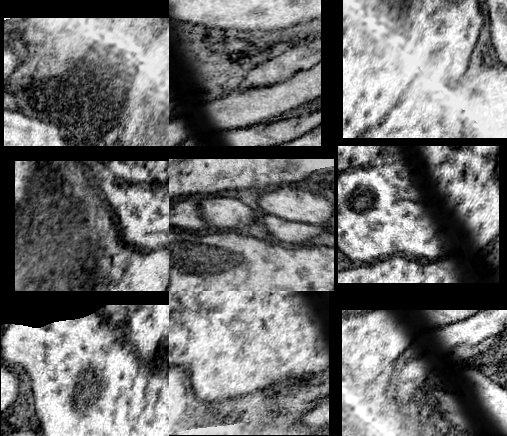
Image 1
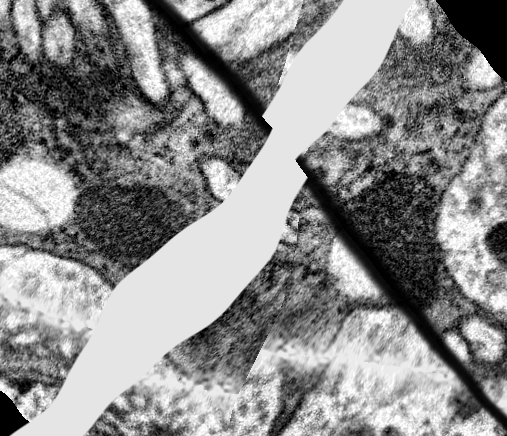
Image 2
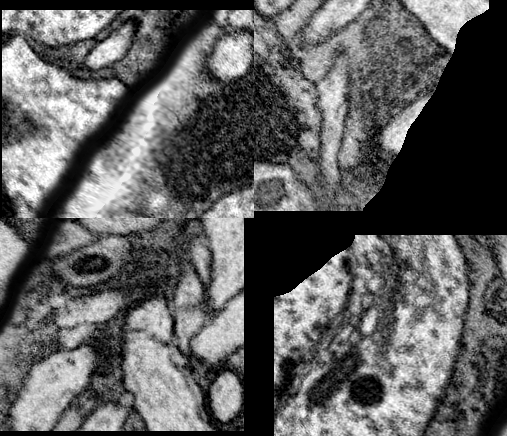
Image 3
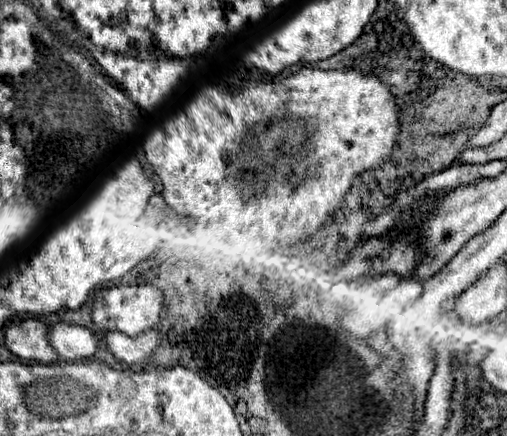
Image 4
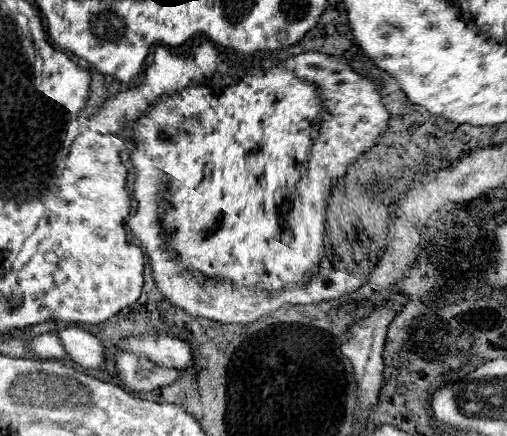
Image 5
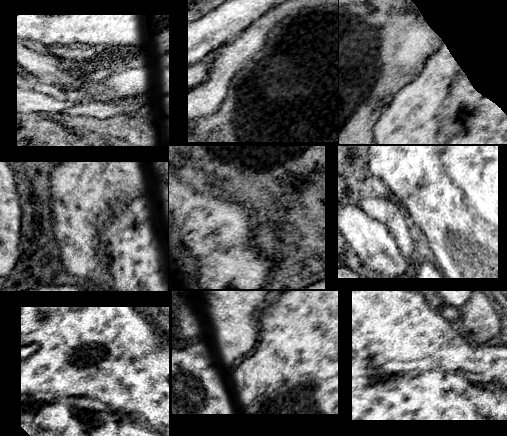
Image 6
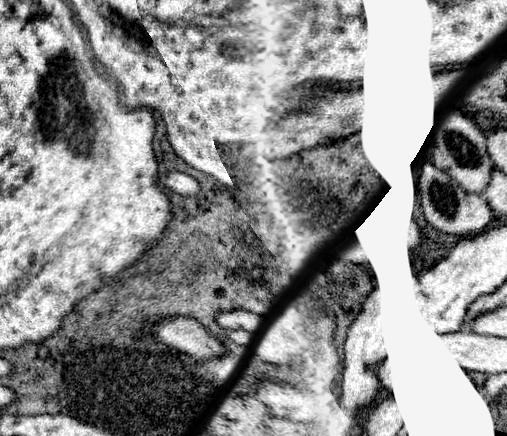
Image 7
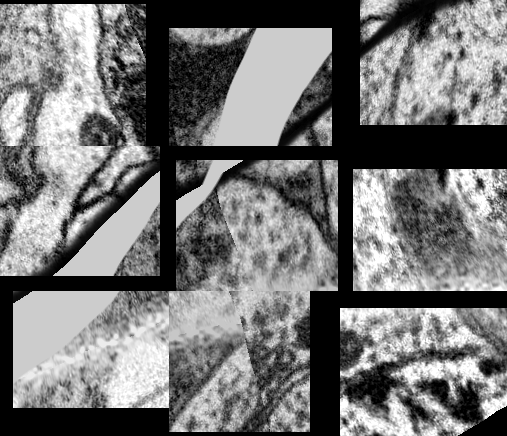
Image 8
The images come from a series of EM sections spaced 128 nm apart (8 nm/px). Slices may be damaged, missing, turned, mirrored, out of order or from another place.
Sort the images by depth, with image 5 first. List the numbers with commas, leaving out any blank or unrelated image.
5, 6, 4, 1, 8, 2, 3, 7

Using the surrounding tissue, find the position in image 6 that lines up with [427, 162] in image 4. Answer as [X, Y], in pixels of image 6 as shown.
[113, 133]

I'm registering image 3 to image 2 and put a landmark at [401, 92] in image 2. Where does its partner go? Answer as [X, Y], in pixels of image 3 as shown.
[375, 100]

